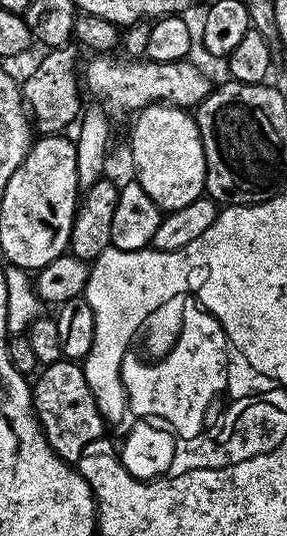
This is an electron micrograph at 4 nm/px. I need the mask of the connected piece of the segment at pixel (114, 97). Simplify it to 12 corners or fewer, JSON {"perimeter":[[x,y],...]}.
{"perimeter":[[86,60],[85,91],[104,108],[194,108],[213,83],[191,61]]}

